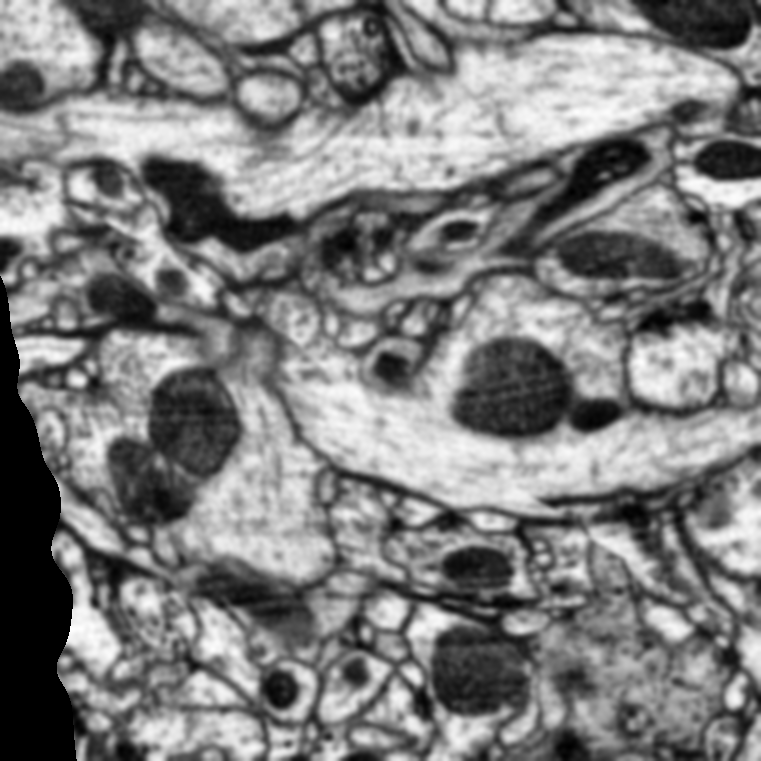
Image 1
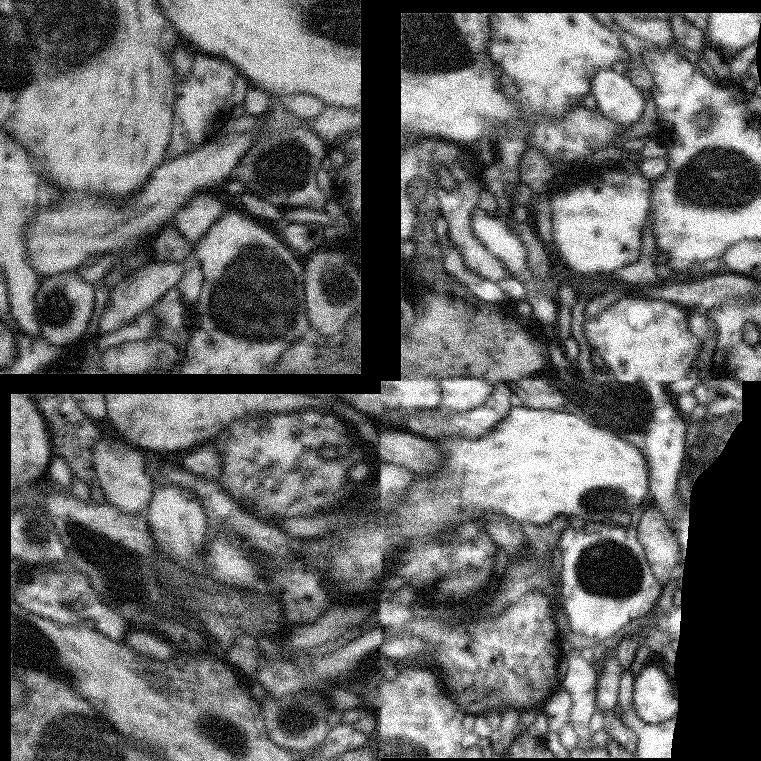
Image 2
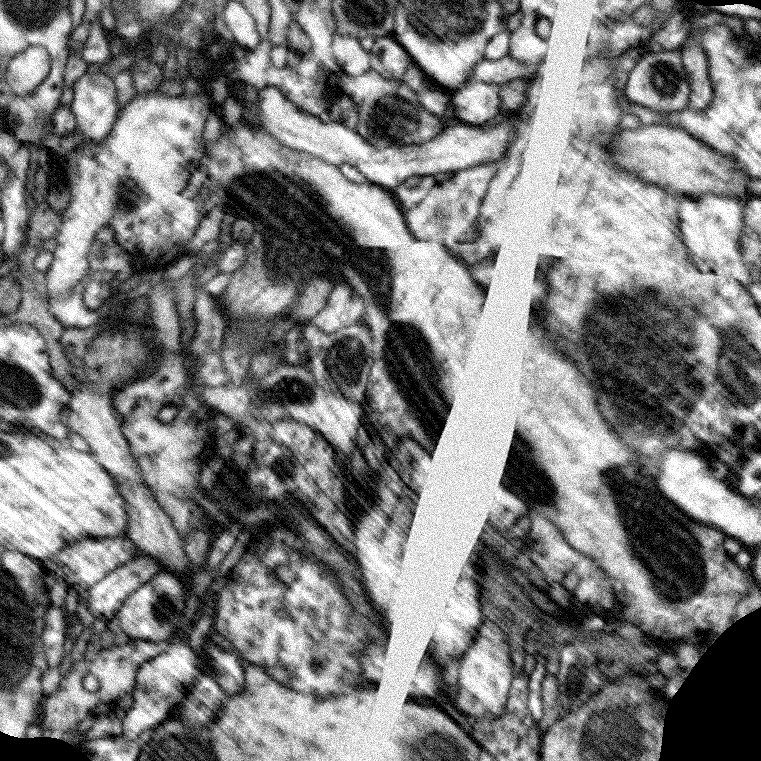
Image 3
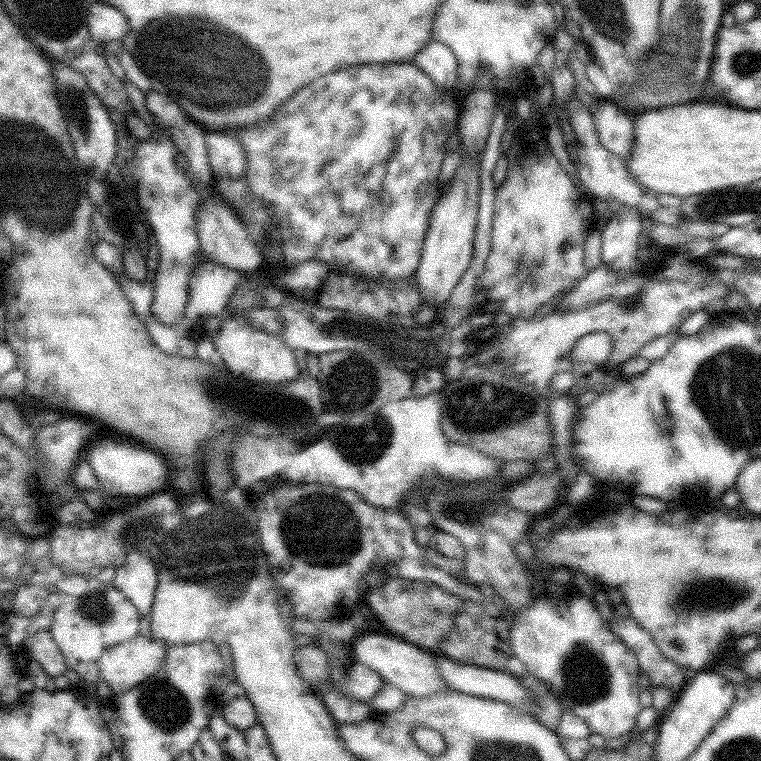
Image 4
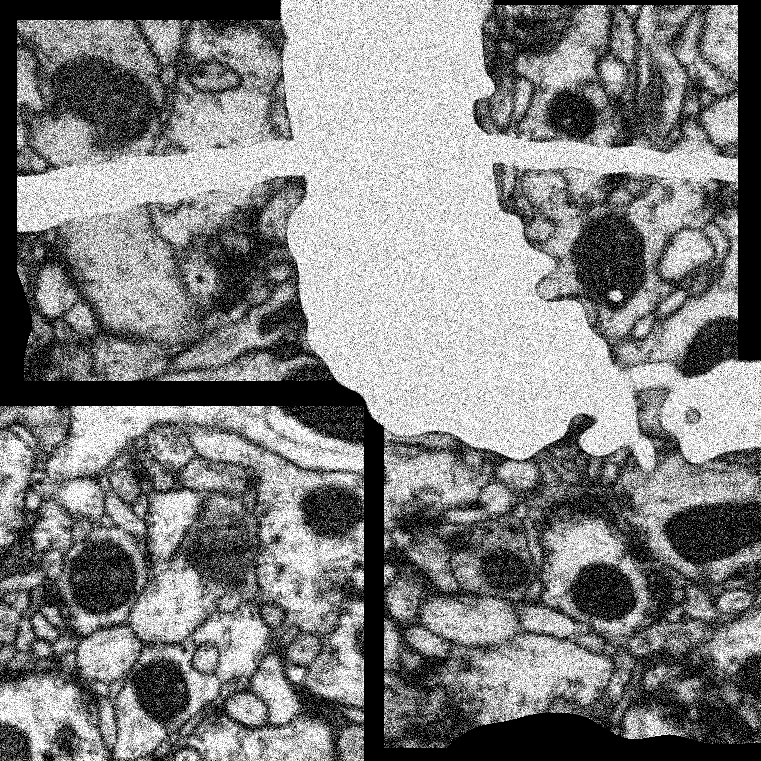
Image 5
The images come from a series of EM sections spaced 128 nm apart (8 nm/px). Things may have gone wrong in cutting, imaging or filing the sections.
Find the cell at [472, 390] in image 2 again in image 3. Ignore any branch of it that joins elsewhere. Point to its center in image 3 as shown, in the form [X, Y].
[103, 599]

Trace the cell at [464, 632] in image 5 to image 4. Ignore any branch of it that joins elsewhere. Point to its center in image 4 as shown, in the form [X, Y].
[402, 664]

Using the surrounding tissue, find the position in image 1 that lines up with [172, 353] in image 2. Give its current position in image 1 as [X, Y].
[408, 733]

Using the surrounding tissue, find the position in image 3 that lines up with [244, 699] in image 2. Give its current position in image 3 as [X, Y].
[375, 388]

